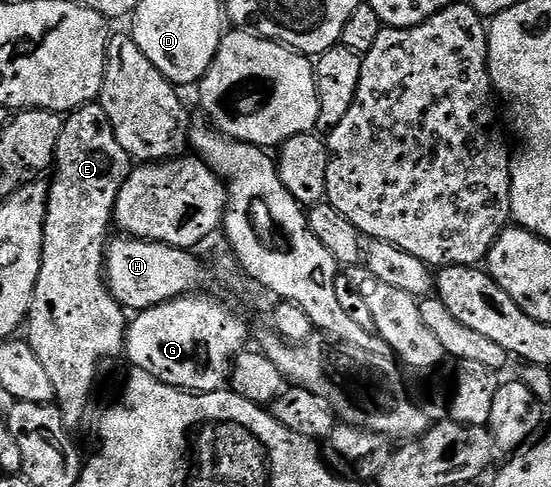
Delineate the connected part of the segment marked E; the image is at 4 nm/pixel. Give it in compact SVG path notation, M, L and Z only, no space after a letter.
M99 103L84 105L81 109L73 109L71 113L64 117L64 126L62 127L62 135L58 139L58 147L56 148L56 156L54 158L54 170L56 169L56 178L51 178L48 186L48 211L46 213L46 231L44 232L44 242L42 243L42 267L38 271L38 283L34 287L34 299L30 303L30 311L28 312L28 320L26 322L26 340L28 346L34 351L34 355L38 355L38 359L42 362L42 367L46 371L50 383L54 383L54 391L56 392L55 404L58 406L64 423L69 427L75 427L84 417L84 412L88 409L88 400L92 397L92 388L96 385L96 372L100 369L100 360L103 357L116 357L125 352L126 334L130 324L129 318L126 316L126 310L123 305L119 305L108 290L108 283L104 271L104 258L108 252L110 244L110 236L108 237L108 225L113 224L114 214L116 212L116 200L118 199L118 191L126 183L130 172L130 158L128 152L122 147L122 143L118 143L118 139L114 135L114 127L110 127L110 119L106 119L106 111L102 111Z

